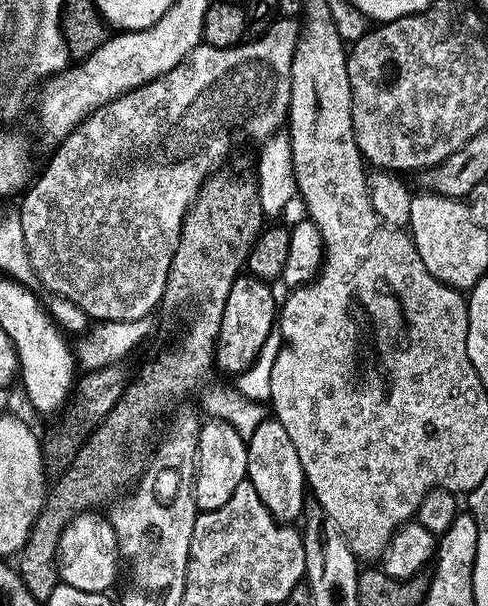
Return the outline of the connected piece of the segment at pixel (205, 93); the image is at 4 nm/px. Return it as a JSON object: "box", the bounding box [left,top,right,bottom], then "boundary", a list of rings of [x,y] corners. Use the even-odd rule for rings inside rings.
{"box":[17,17,301,324],"boundary":[[[276,17],[274,21],[275,23],[260,38],[255,38],[252,42],[243,40],[238,45],[225,48],[200,44],[197,48],[193,48],[193,52],[189,52],[189,56],[185,56],[169,72],[157,76],[152,82],[145,82],[142,86],[134,86],[131,90],[109,99],[104,106],[96,108],[88,118],[83,119],[83,122],[72,134],[54,147],[55,155],[48,160],[47,167],[39,174],[39,179],[36,182],[34,179],[26,187],[25,193],[22,195],[22,197],[24,196],[23,203],[17,207],[29,264],[32,265],[32,270],[38,278],[38,285],[42,289],[49,290],[47,292],[52,295],[64,297],[65,300],[71,300],[91,320],[99,324],[111,321],[138,320],[156,313],[155,306],[157,310],[163,301],[169,268],[173,264],[173,256],[177,252],[177,244],[187,209],[191,207],[192,200],[202,188],[203,181],[230,159],[227,157],[230,156],[235,142],[243,142],[246,138],[266,140],[274,135],[286,121],[291,108],[293,52],[297,48],[301,26],[294,18]]]}

